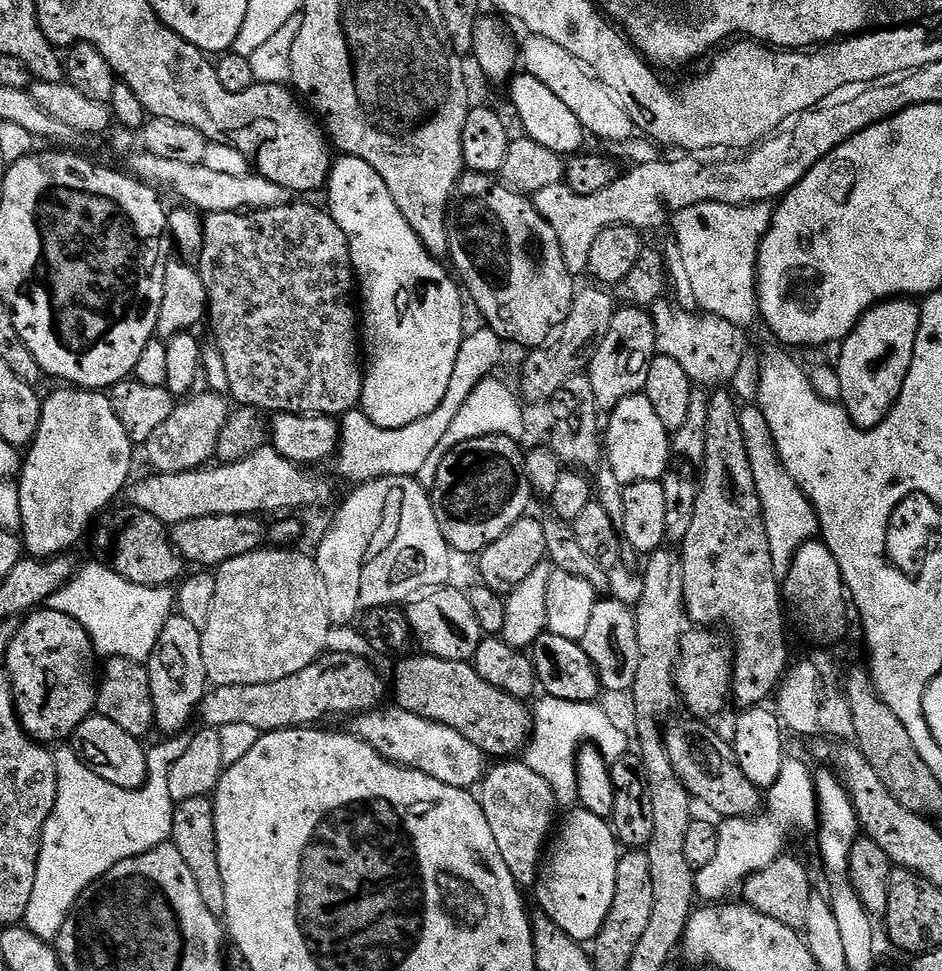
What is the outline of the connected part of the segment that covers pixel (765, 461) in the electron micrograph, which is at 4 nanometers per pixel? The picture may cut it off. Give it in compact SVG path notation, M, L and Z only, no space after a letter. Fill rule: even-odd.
M752 404L739 409L739 425L742 427L743 440L746 442L746 452L750 457L750 466L754 473L755 485L765 508L770 508L770 526L776 526L776 508L780 510L780 526L796 526L796 540L806 538L817 539L820 533L820 519L817 517L816 508L808 496L789 476L784 464L777 454L773 436L770 434L769 423L766 422L759 405Z

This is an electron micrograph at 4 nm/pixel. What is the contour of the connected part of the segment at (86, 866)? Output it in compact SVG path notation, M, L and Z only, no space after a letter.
M176 734L165 740L165 744L147 749L148 776L140 788L122 788L106 782L106 778L98 778L71 746L55 749L56 801L40 835L34 888L23 919L38 938L55 941L77 898L93 882L118 862L146 854L171 837L174 801L170 798L168 779L174 762L190 747L192 736Z

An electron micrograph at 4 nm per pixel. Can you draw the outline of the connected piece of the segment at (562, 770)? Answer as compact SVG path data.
M544 696L535 704L536 712L534 708L530 716L530 739L522 753L523 763L551 786L557 805L575 805L578 800L576 753L585 746L591 746L609 762L623 760L629 755L628 736L599 708L599 703L566 702Z

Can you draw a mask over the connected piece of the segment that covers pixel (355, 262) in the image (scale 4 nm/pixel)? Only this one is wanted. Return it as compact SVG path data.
M341 155L328 175L327 192L327 211L334 222L338 222L342 234L346 234L350 246L352 271L362 305L362 352L365 357L372 356L372 365L364 368L359 407L379 428L410 426L410 422L418 422L438 410L442 398L446 398L446 390L450 390L454 362L458 362L458 350L466 335L465 297L461 285L453 279L447 267L444 269L440 265L443 263L437 257L424 249L418 234L410 230L410 224L402 218L398 206L394 206L394 198L390 198L390 190L386 190L386 182L378 178L374 166L362 162L362 158Z

